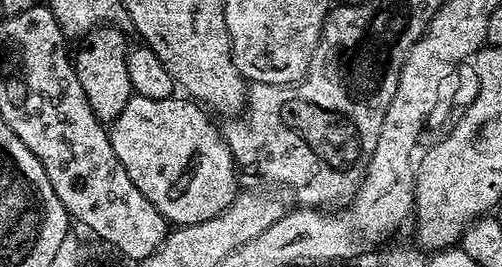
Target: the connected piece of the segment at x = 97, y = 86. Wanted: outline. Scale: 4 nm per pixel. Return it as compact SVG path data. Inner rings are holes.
M99 26L91 30L81 41L82 44L73 53L76 78L80 78L80 87L88 97L88 106L101 124L111 125L124 106L128 106L130 97L135 95L132 82L128 78L128 47L126 36L118 26Z

